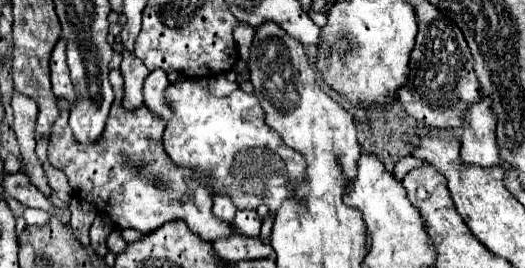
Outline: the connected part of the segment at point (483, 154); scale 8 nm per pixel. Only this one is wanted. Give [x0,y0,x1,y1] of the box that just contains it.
[461,96,501,168]

